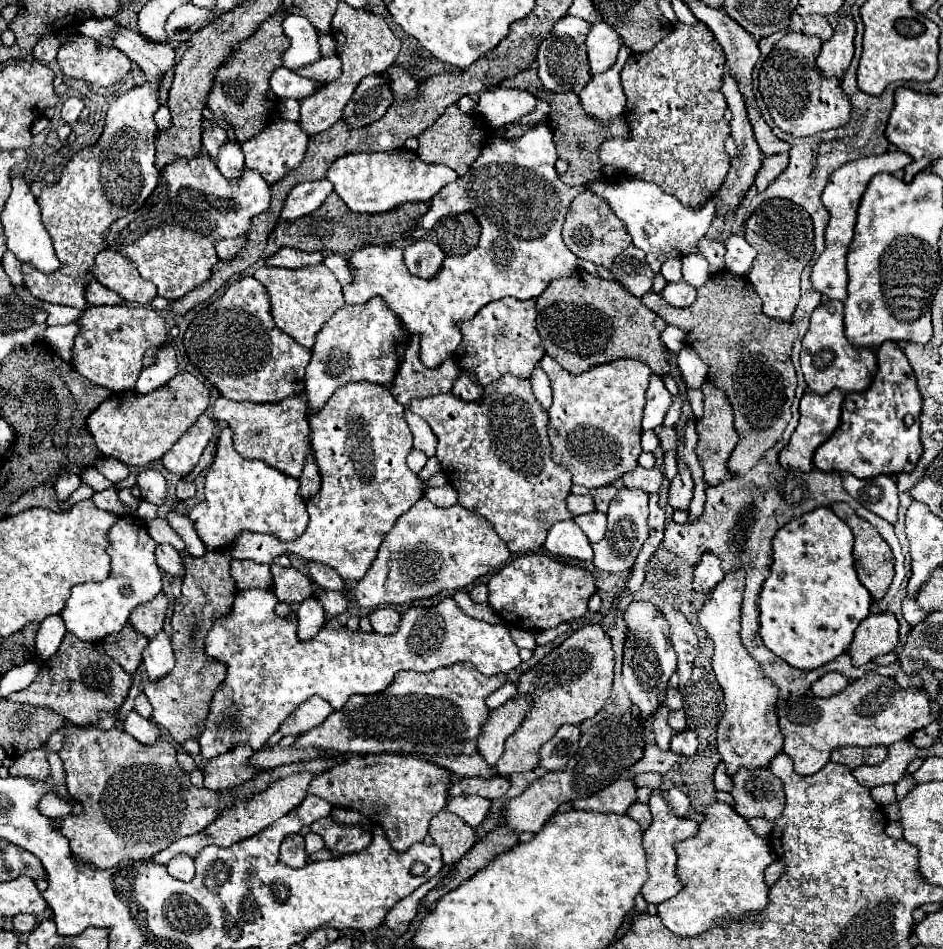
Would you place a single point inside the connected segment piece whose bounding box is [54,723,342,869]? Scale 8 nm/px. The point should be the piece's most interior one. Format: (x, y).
(137, 800)

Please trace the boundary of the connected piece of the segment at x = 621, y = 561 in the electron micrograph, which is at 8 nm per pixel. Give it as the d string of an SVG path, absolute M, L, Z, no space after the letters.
M620 487L618 497L614 497L614 501L610 501L606 517L608 517L608 531L606 531L602 541L592 545L594 565L598 569L606 571L606 573L630 571L634 561L636 561L636 555L642 549L642 543L648 539L648 525L646 525L646 519L648 519L648 493L642 493L638 489L632 491L632 489Z

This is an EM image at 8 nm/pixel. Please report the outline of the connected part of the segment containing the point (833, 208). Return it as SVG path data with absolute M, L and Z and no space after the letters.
M886 151L876 157L860 157L860 159L848 161L830 175L828 185L824 187L824 193L822 193L822 203L830 213L830 223L826 227L826 249L820 255L818 263L812 267L812 275L810 275L814 287L820 293L824 293L824 297L836 299L836 301L846 299L846 285L848 285L846 253L852 243L852 233L854 233L854 225L856 225L856 211L858 211L860 199L862 199L870 179L878 173L896 173L896 171L904 169L910 161L912 159L902 151Z

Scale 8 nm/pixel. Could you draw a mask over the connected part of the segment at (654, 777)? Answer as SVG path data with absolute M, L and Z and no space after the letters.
M642 773L642 775L634 777L634 783L636 783L636 787L658 789L660 783L662 783L662 775L658 775L658 773Z

